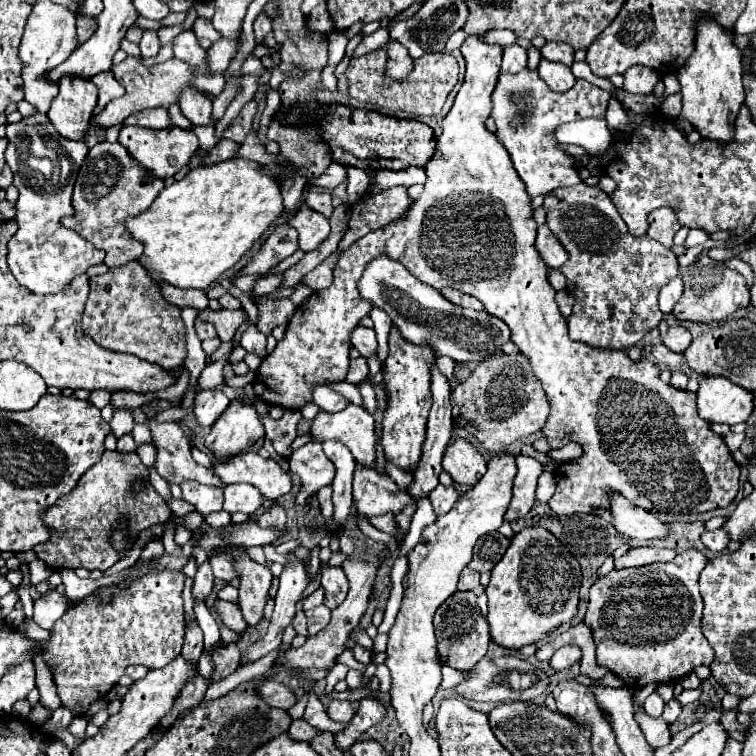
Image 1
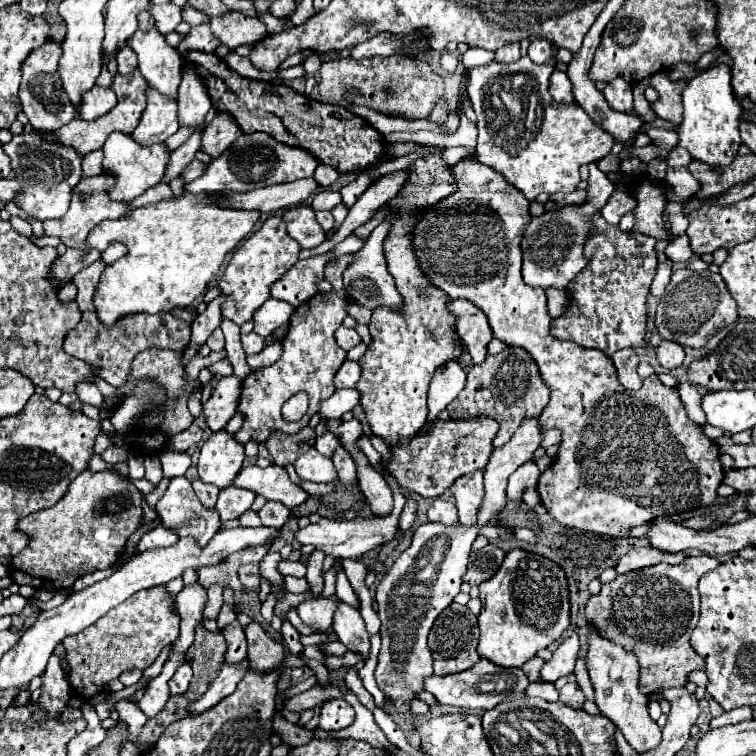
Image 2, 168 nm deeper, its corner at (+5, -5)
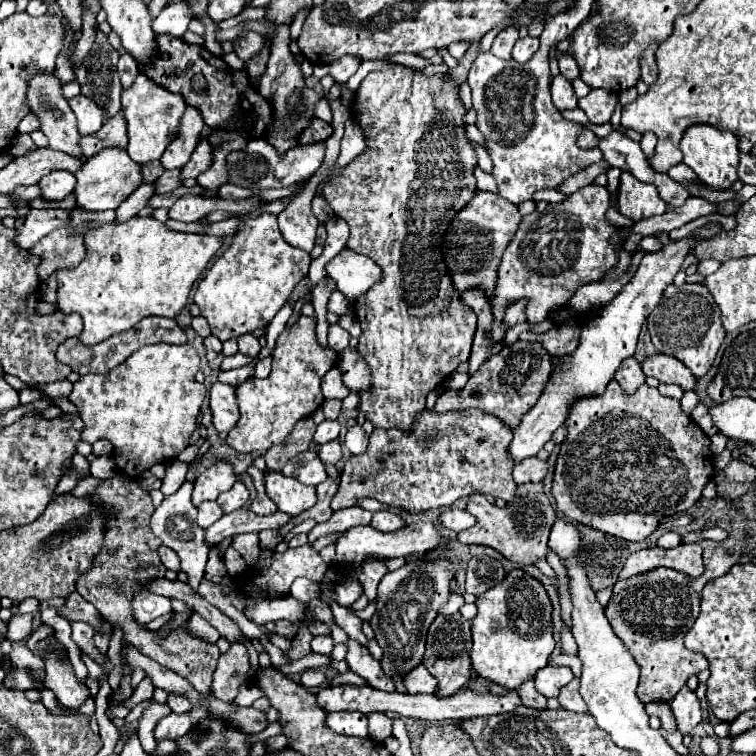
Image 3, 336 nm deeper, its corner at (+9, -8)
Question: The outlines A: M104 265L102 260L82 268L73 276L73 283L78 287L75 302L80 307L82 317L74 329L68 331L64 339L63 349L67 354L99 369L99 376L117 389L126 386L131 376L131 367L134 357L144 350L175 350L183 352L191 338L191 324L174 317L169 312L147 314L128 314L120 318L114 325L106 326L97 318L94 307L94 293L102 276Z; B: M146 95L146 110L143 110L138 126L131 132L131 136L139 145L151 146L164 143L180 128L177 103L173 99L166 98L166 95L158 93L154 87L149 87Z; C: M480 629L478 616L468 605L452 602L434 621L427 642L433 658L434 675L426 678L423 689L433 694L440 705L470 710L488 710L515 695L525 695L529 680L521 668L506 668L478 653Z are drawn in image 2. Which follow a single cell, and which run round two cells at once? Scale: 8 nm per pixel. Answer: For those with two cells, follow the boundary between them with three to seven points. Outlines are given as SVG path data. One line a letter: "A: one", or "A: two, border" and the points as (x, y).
A: one
B: one
C: two, border (481, 657), (469, 668), (460, 672), (434, 675)

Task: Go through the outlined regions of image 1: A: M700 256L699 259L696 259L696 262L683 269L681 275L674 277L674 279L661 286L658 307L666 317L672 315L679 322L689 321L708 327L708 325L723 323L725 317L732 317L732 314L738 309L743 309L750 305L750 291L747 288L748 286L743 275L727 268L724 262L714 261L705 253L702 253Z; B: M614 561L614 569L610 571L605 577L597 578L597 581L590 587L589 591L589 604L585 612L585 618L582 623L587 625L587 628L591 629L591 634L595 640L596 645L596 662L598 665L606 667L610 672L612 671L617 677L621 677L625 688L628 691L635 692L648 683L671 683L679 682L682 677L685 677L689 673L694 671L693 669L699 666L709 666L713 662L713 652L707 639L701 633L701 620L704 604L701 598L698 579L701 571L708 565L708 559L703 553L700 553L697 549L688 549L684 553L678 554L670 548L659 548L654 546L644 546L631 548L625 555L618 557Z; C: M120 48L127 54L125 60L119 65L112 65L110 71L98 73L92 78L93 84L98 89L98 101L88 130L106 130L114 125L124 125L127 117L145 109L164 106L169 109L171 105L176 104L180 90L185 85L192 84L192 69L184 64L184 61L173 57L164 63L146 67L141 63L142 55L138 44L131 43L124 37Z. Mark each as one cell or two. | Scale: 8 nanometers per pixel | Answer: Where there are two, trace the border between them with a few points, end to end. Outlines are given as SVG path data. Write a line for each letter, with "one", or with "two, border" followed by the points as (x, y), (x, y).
A: two, border (681, 275), (682, 292), (675, 301), (671, 314)
B: two, border (678, 554), (667, 561), (656, 561), (636, 567), (614, 569)
C: two, border (111, 70), (124, 92), (94, 113)

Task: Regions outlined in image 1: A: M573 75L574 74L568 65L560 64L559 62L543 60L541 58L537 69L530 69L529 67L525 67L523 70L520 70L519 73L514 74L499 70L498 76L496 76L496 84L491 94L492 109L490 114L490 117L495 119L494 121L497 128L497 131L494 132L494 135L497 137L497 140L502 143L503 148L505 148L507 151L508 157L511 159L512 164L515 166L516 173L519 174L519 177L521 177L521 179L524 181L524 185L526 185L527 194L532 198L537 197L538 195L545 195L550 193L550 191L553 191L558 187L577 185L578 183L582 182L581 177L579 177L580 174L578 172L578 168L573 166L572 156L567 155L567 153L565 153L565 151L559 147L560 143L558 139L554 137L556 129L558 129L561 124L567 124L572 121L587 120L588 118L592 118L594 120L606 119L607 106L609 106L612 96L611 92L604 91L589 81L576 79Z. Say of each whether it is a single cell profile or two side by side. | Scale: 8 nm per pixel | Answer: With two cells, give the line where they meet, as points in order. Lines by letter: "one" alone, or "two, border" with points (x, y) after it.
A: two, border (538, 68), (538, 75), (553, 90), (558, 92), (570, 88), (576, 79)

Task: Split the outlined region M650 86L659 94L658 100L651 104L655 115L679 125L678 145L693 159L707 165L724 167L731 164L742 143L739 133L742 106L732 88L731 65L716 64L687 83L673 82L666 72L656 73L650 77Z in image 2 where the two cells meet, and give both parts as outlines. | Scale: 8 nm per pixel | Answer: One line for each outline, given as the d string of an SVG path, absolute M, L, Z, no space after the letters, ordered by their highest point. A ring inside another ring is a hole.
M716 64L685 83L682 92L683 120L677 131L678 145L690 156L710 166L724 167L736 157L742 140L739 125L742 106L732 88L731 65Z
M666 72L656 73L650 77L650 86L657 90L659 98L652 103L651 108L655 115L668 120L674 125L680 125L683 120L683 101L682 92L685 83L681 81L672 81L668 78Z

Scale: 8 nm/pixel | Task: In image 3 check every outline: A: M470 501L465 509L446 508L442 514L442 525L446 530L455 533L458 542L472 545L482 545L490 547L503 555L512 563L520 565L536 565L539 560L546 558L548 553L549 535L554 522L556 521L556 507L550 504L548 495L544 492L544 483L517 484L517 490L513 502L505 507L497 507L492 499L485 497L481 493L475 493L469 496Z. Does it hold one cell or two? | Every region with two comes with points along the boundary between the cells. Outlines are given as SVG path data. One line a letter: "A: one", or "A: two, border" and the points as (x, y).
A: two, border (465, 509), (474, 516), (476, 523), (456, 535)

